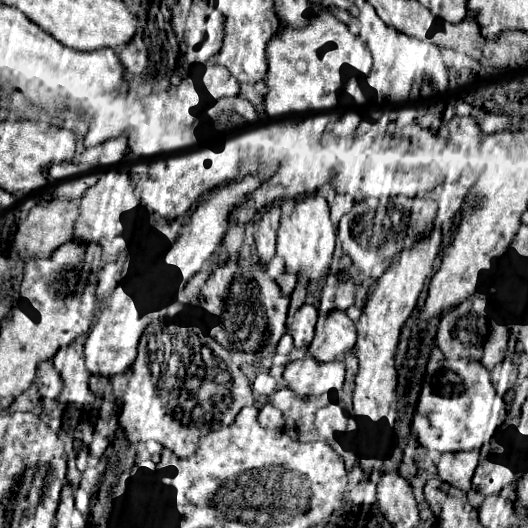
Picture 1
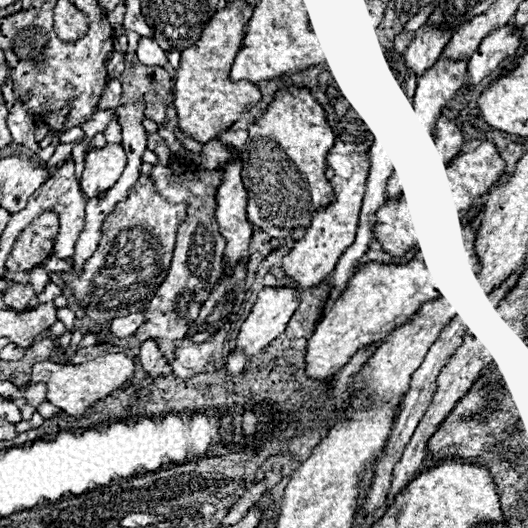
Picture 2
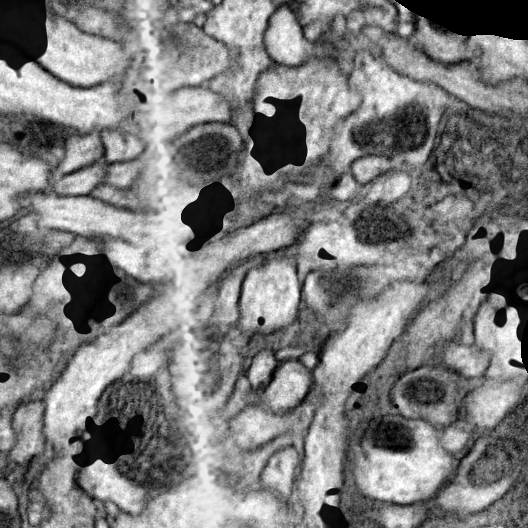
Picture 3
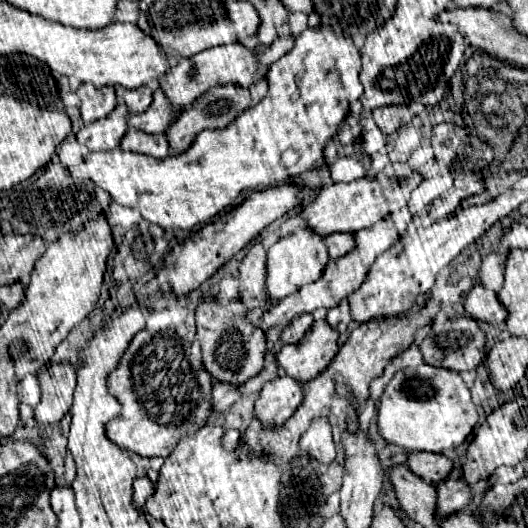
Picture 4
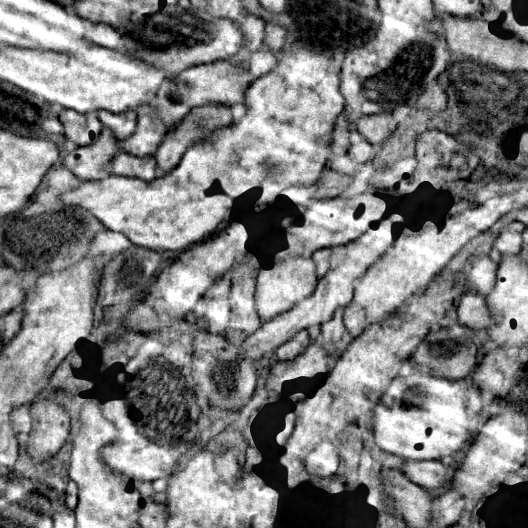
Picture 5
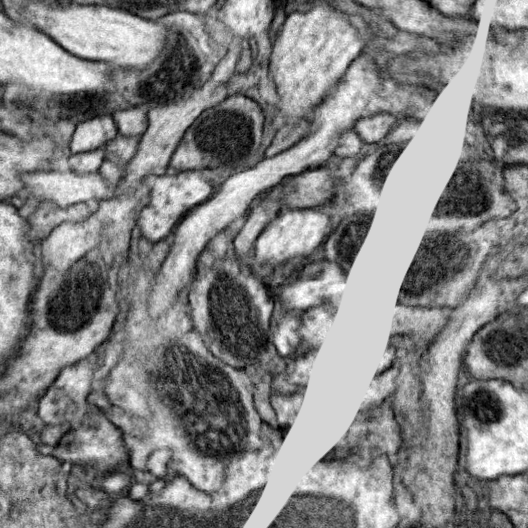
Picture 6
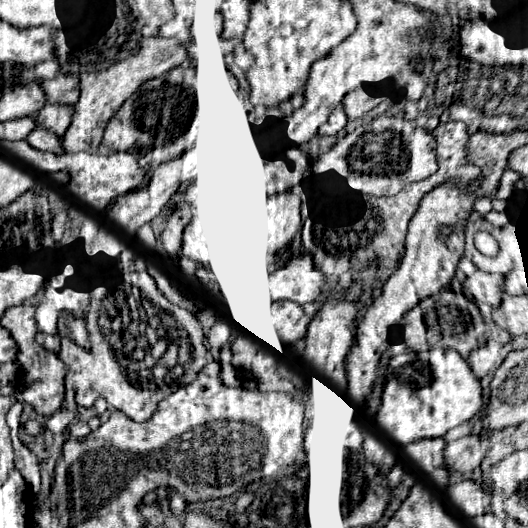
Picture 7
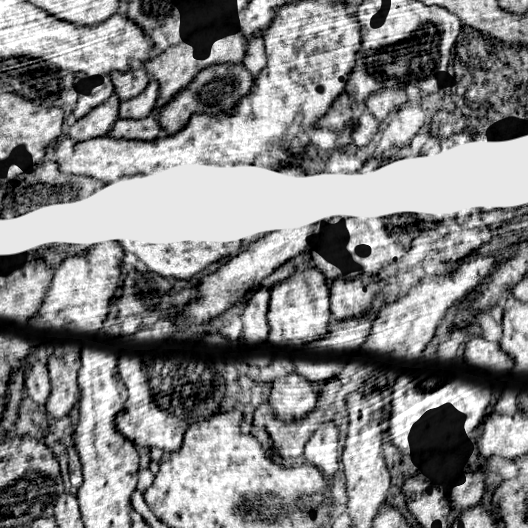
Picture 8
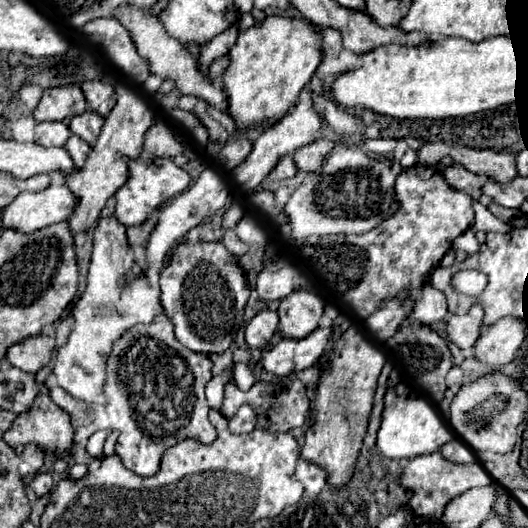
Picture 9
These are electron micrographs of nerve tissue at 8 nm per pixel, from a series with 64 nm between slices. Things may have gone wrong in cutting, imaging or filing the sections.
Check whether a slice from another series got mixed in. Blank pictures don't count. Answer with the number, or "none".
2

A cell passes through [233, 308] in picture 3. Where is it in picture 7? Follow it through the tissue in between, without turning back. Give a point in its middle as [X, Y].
[171, 238]

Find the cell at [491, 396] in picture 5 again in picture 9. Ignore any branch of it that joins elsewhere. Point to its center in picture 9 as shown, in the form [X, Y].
[497, 346]

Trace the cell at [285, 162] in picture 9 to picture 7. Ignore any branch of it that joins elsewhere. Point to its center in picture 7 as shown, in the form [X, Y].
[337, 121]

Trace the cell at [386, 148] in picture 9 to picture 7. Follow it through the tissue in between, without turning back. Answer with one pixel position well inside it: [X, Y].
[388, 53]

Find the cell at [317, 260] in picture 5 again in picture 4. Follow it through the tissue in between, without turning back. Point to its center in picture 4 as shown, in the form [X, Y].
[339, 244]

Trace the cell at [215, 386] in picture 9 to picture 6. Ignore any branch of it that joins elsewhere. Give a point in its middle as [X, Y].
[268, 416]

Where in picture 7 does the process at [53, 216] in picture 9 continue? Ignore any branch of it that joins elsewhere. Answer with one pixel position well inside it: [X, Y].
[0, 184]

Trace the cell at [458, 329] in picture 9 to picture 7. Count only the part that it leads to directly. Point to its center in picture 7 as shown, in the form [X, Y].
[488, 288]

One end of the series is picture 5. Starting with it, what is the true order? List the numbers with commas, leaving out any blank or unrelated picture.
5, 4, 8, 3, 1, 7, 6, 9

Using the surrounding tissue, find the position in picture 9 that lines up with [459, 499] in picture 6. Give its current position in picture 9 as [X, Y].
[359, 479]

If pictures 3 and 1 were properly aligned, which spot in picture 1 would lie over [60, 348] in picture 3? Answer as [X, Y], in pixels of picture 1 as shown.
[94, 291]

